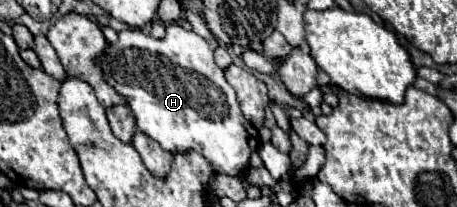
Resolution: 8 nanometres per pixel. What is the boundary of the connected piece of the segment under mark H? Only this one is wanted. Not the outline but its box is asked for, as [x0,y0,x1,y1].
[94,24,258,176]

